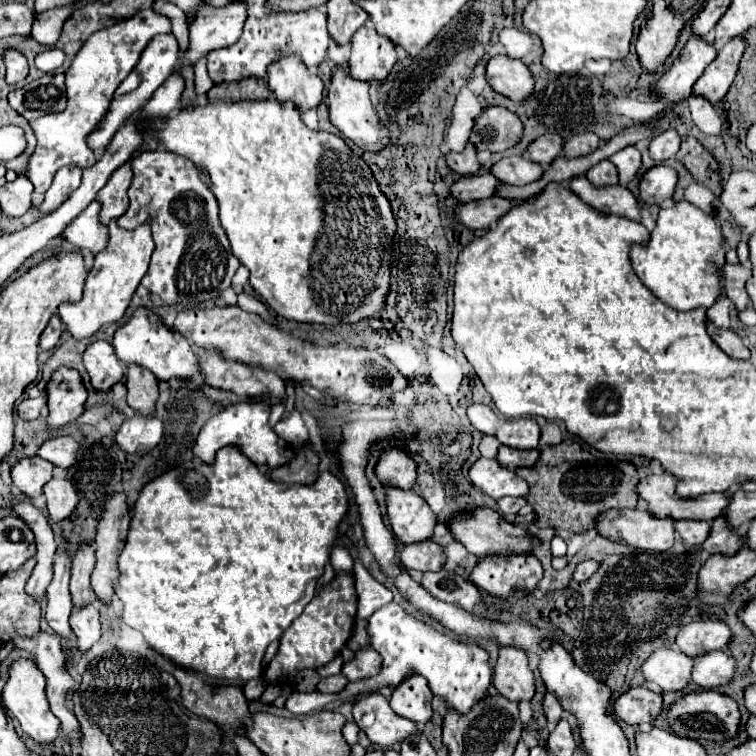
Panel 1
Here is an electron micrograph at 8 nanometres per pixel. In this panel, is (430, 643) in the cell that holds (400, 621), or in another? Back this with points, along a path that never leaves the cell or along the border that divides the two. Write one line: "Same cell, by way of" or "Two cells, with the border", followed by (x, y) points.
Same cell, by way of (415, 632)

